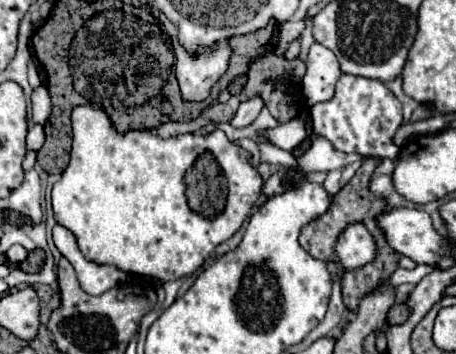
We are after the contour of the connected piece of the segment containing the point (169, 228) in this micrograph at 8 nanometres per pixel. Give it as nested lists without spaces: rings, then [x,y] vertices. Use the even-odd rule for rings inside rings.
[[[94,106],[74,108],[72,128],[74,142],[70,150],[70,166],[52,188],[52,210],[56,222],[76,234],[78,246],[90,262],[110,264],[126,274],[152,276],[162,282],[184,278],[196,272],[218,244],[236,234],[260,196],[262,178],[250,164],[250,152],[230,142],[222,130],[214,130],[212,134],[182,134],[168,140],[160,138],[152,130],[118,134],[110,116]],[[200,152],[212,152],[228,178],[228,204],[216,220],[204,220],[194,214],[188,208],[188,198],[184,194],[184,172]]]

